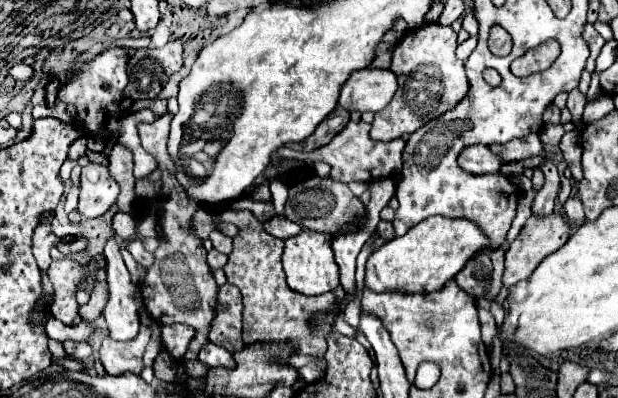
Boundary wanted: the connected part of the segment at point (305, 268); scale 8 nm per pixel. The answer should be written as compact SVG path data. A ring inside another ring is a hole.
M301 230L297 236L291 236L285 240L283 270L291 290L305 296L319 296L339 286L339 268L333 260L331 242L333 242L333 234L311 232L311 230Z

